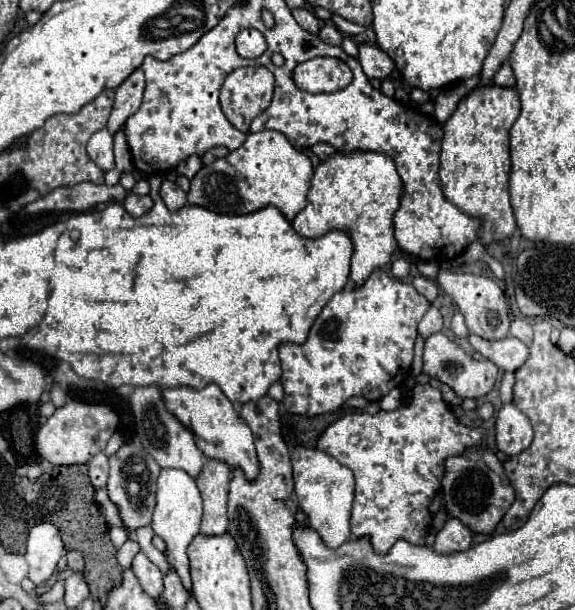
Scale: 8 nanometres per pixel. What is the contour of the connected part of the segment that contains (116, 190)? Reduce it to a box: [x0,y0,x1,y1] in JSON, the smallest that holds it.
[25,182,127,214]

